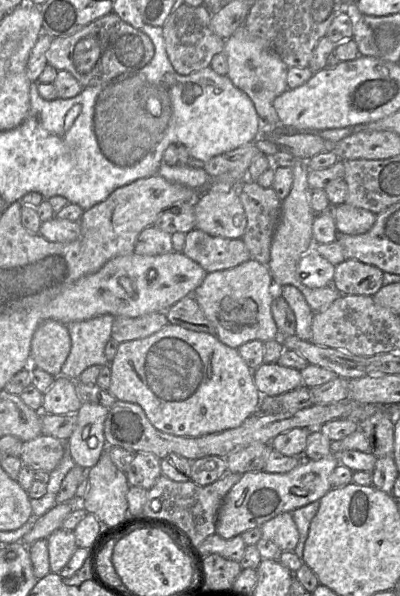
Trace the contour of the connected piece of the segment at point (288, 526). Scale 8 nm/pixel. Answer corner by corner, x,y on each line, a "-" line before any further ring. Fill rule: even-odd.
281,513
260,526
262,537
275,543
282,551
293,552
299,532
291,513

